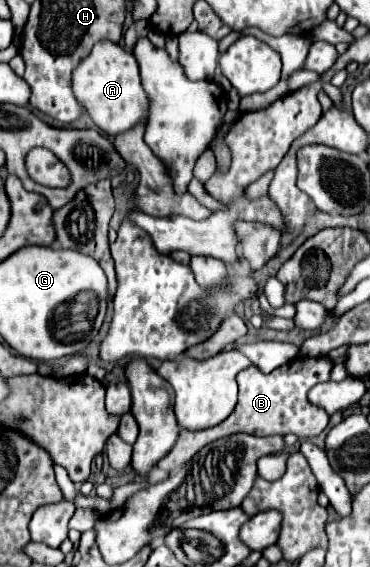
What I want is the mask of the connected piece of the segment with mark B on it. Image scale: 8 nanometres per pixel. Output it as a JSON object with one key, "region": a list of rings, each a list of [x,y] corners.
{"region":[[[297,356],[289,364],[275,368],[271,374],[263,374],[257,366],[249,366],[245,372],[237,376],[239,402],[235,410],[231,412],[231,416],[223,420],[221,424],[207,428],[205,432],[183,432],[181,430],[179,440],[173,446],[173,450],[157,466],[165,470],[177,470],[187,460],[191,460],[205,444],[231,436],[231,434],[239,434],[239,432],[255,434],[255,436],[297,434],[299,438],[311,438],[311,436],[321,434],[329,422],[329,416],[323,408],[317,408],[307,400],[307,392],[315,384],[327,382],[331,378],[331,368],[333,368],[333,362],[329,360],[329,356],[317,356],[317,358]]]}

